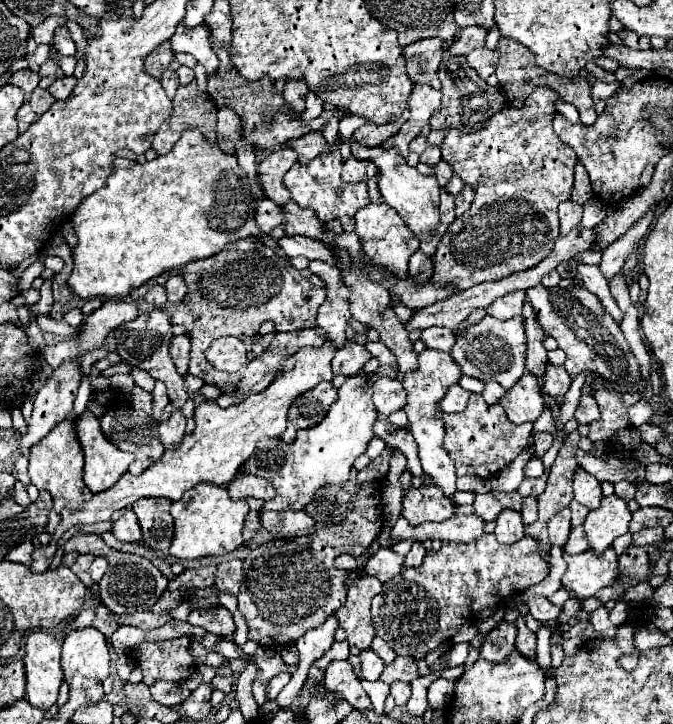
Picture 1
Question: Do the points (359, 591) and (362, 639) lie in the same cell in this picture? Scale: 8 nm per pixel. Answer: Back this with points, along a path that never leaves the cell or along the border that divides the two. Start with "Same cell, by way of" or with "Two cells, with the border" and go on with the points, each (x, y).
Same cell, by way of (366, 615)

